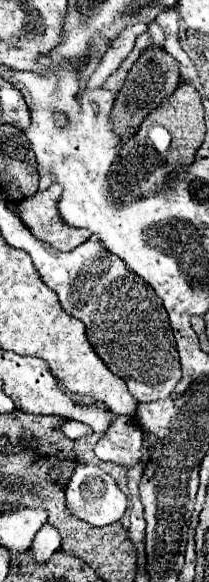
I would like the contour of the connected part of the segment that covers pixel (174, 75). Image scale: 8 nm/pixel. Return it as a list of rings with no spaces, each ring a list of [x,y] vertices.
[[[148,46],[130,68],[128,78],[116,98],[112,110],[112,118],[116,120],[116,132],[120,132],[120,136],[132,136],[136,128],[140,128],[144,116],[148,116],[148,112],[156,108],[156,104],[160,104],[164,96],[170,96],[176,90],[176,84],[180,84],[180,64],[162,48]]]

